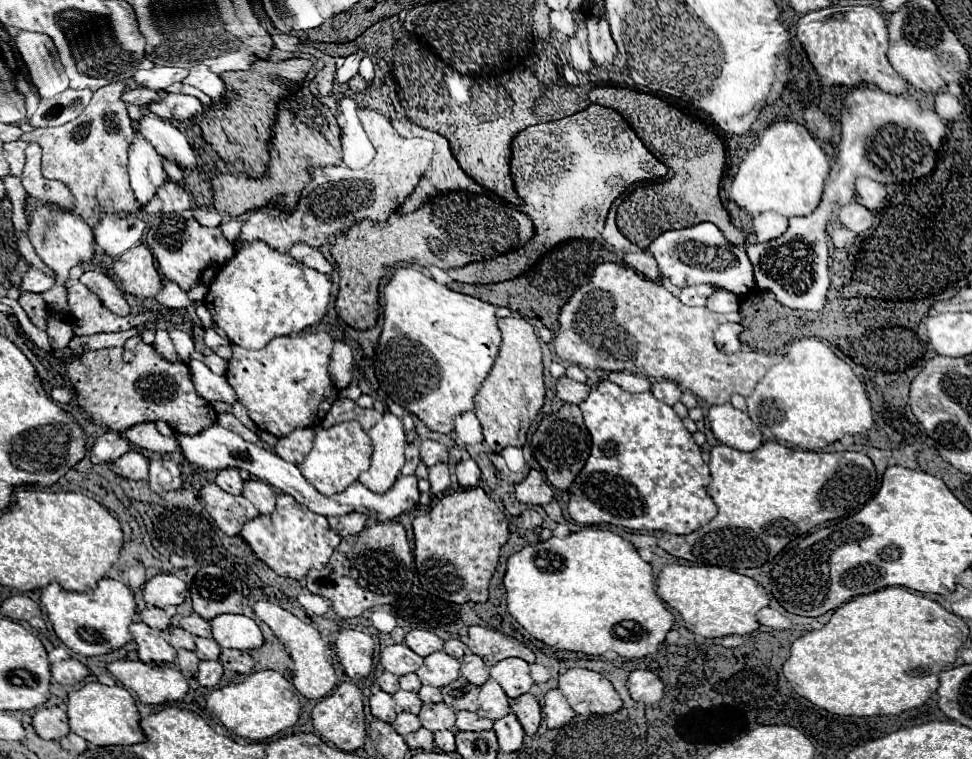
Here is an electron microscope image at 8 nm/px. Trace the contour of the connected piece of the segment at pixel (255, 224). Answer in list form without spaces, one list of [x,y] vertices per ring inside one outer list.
[[[369,108],[359,110],[359,120],[369,132],[369,140],[377,152],[373,162],[363,170],[351,170],[347,166],[317,168],[317,172],[311,174],[311,184],[301,192],[301,198],[309,198],[309,208],[305,204],[297,204],[295,212],[287,218],[275,218],[267,212],[254,211],[241,228],[241,244],[263,240],[279,252],[289,252],[297,242],[319,248],[329,240],[329,236],[339,234],[365,218],[373,222],[385,222],[391,212],[395,212],[407,200],[421,176],[429,170],[433,142],[423,138],[401,138],[385,116]]]

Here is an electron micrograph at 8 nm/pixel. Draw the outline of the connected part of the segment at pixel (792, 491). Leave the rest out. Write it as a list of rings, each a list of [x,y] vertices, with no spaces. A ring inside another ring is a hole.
[[[763,442],[753,452],[739,452],[725,444],[711,450],[711,484],[709,496],[715,500],[719,514],[699,530],[679,536],[663,534],[659,546],[677,558],[695,564],[713,564],[721,568],[757,568],[771,562],[795,536],[815,530],[819,524],[861,510],[877,492],[877,474],[869,456],[861,452],[809,452],[793,450],[779,442]]]

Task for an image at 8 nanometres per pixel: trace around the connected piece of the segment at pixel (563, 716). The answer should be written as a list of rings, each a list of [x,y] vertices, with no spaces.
[[[549,690],[549,692],[545,694],[542,712],[544,714],[545,722],[551,730],[553,730],[553,728],[565,726],[565,724],[575,716],[575,712],[571,710],[567,698],[565,698],[559,690]]]

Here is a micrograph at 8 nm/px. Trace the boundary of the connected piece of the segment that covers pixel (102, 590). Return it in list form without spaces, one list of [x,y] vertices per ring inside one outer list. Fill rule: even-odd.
[[[103,578],[91,592],[69,592],[63,590],[57,582],[51,582],[41,592],[41,604],[45,606],[47,618],[59,640],[75,654],[103,656],[131,642],[129,624],[137,612],[137,604],[133,592],[119,580]]]

